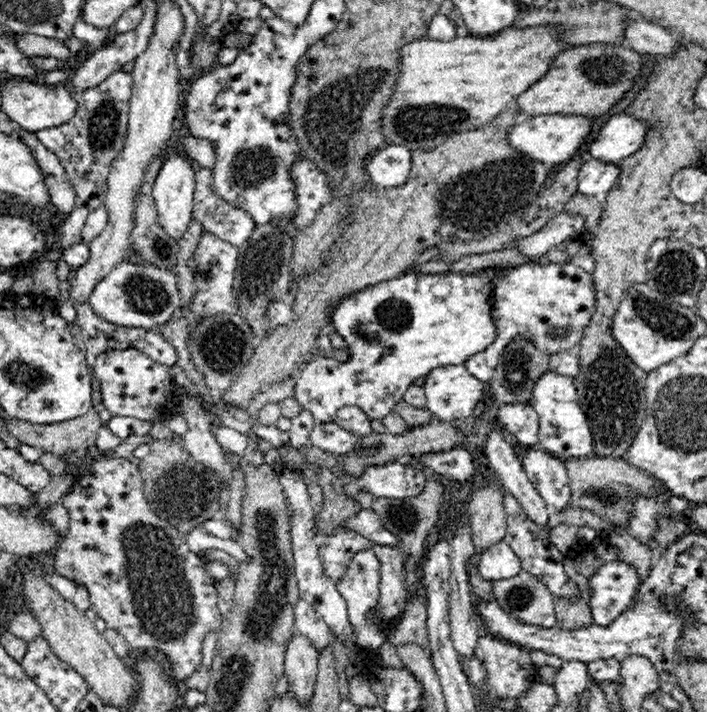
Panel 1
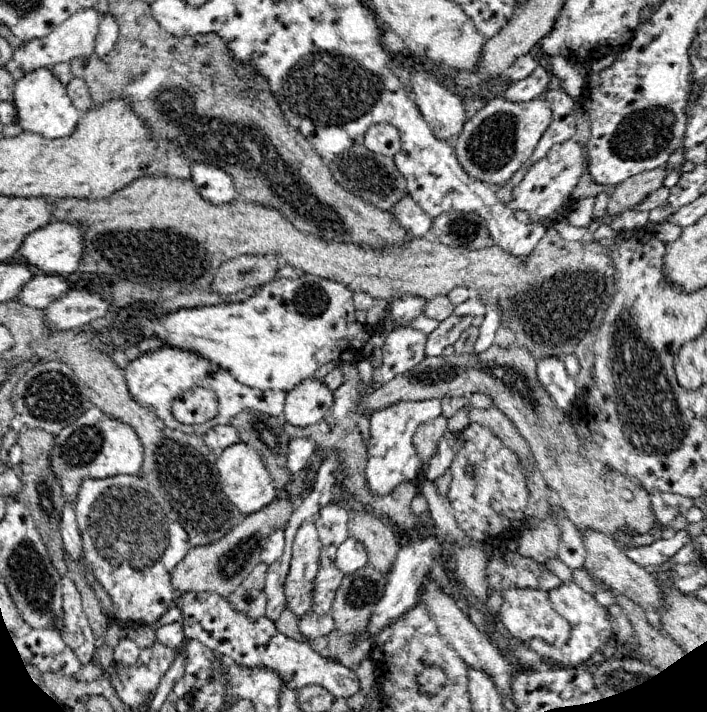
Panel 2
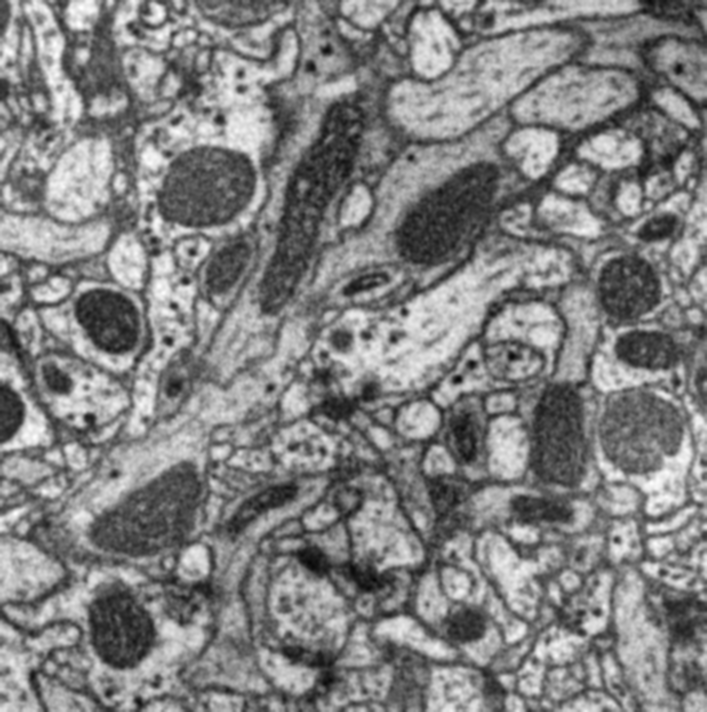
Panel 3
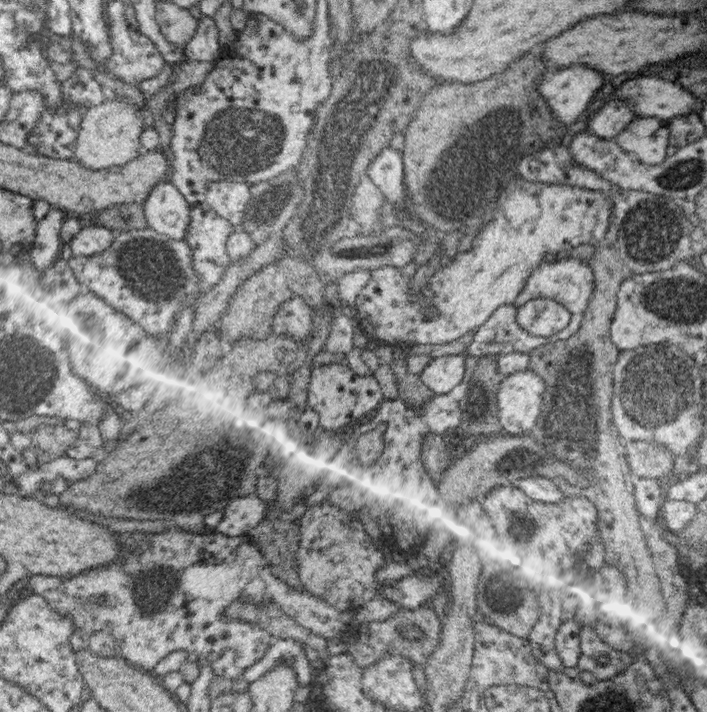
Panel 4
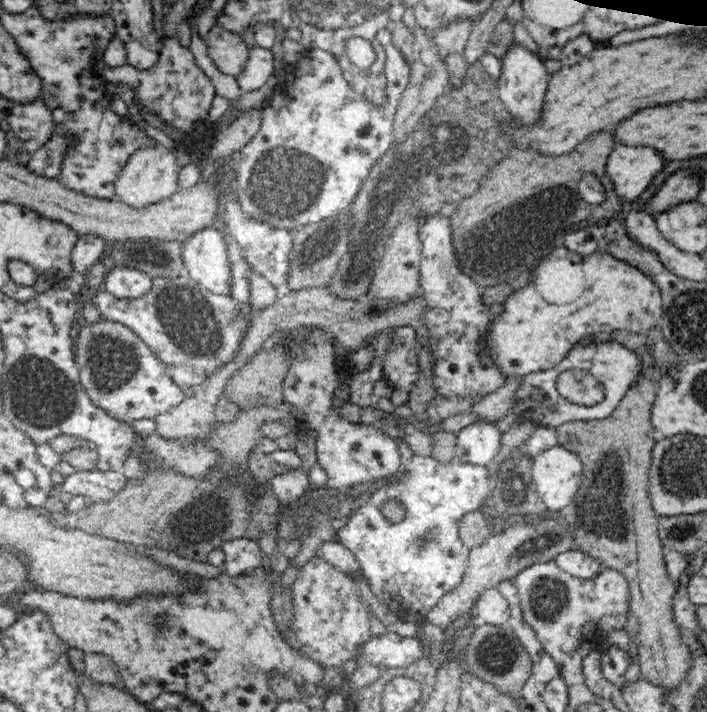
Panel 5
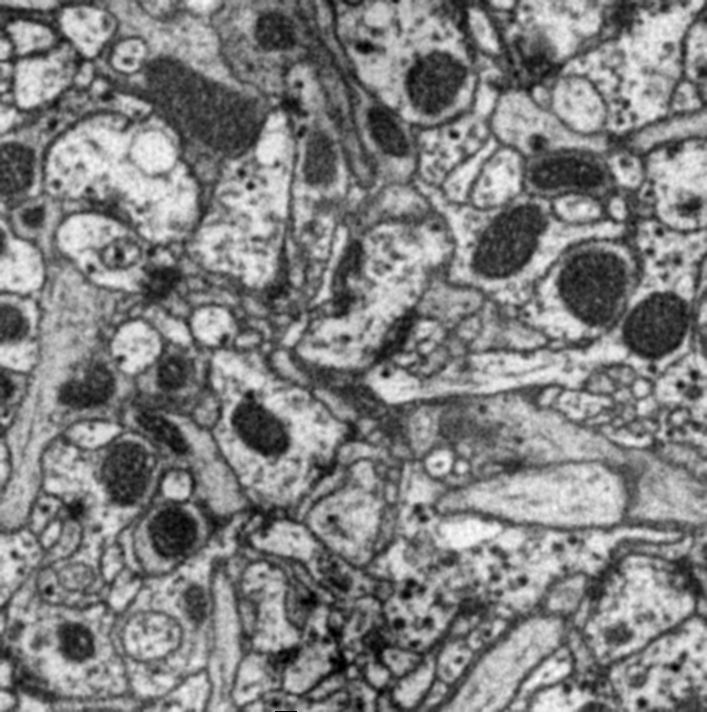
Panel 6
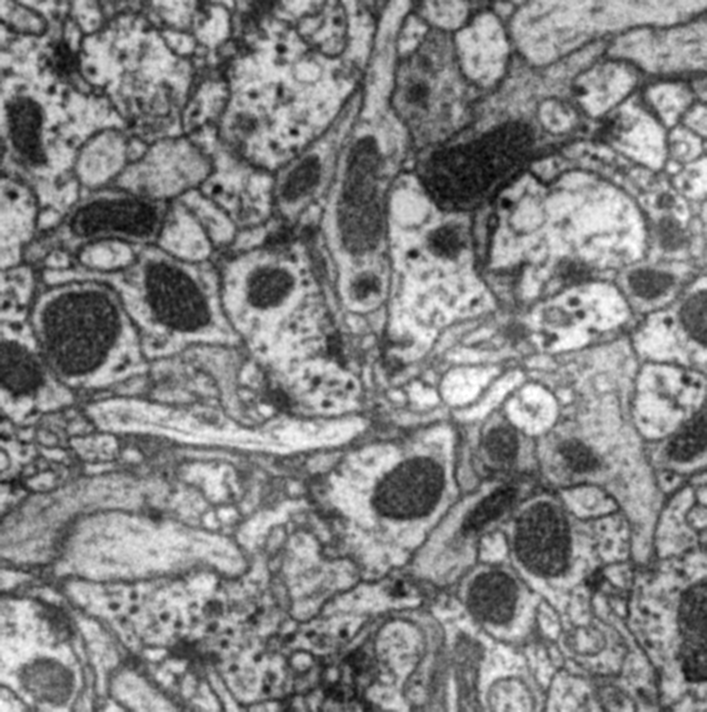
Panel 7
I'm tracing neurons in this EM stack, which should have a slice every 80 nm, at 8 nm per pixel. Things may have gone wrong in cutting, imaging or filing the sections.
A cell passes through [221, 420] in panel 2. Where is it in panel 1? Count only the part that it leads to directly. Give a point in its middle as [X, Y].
[531, 300]

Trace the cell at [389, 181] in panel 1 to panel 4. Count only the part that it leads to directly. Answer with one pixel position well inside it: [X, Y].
[387, 172]

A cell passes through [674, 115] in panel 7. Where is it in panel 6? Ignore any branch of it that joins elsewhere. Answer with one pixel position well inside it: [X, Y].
[29, 37]

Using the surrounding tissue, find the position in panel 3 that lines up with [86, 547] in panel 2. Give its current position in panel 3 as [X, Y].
[690, 425]

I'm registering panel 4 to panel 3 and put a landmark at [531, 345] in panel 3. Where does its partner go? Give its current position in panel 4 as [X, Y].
[555, 300]

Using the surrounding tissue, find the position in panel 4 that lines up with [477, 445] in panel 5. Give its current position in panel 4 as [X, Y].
[444, 378]

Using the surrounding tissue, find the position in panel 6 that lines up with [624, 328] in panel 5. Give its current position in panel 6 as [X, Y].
[84, 191]

